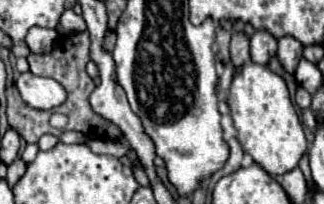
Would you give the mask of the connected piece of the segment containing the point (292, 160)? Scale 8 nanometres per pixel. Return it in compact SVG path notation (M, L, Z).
M246 62L232 78L228 106L238 130L238 142L256 164L260 164L270 176L280 176L298 168L300 158L308 152L308 142L292 106L286 82L278 74L270 72L268 66Z

